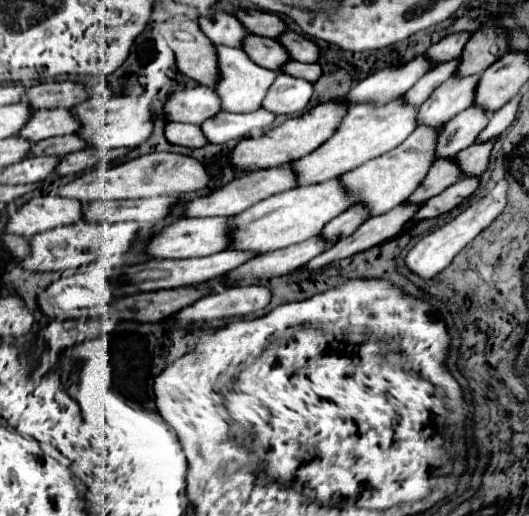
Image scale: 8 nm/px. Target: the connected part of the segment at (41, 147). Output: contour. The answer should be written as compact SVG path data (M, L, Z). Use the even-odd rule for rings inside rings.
M63 135L63 137L51 137L51 139L43 139L35 145L35 149L31 149L29 157L37 157L37 155L69 155L73 151L85 149L87 143L77 137L77 135Z

